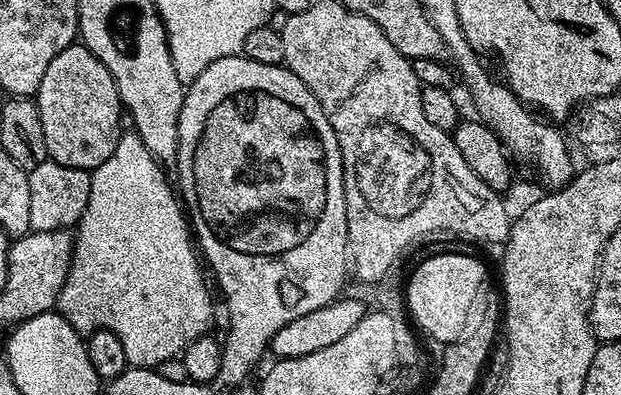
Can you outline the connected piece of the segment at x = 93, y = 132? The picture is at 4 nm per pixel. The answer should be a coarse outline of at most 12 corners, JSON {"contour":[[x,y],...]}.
{"contour":[[83,43],[34,97],[48,159],[102,166],[122,131],[114,78]]}

